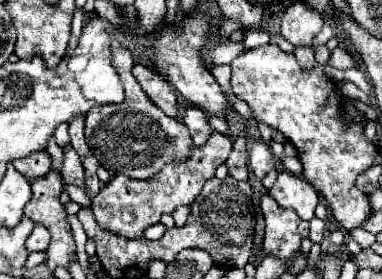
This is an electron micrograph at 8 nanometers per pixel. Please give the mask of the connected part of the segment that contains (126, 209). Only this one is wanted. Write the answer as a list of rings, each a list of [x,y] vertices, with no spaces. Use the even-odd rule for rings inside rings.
[[[212,132],[204,146],[192,146],[190,156],[182,162],[166,164],[156,176],[148,180],[130,180],[128,176],[116,174],[106,182],[96,198],[92,200],[92,212],[96,222],[124,238],[140,238],[144,230],[156,222],[160,222],[162,214],[172,214],[182,204],[192,204],[194,198],[200,194],[200,188],[206,180],[214,176],[216,166],[224,164],[228,154],[232,152],[232,138],[222,132]]]

